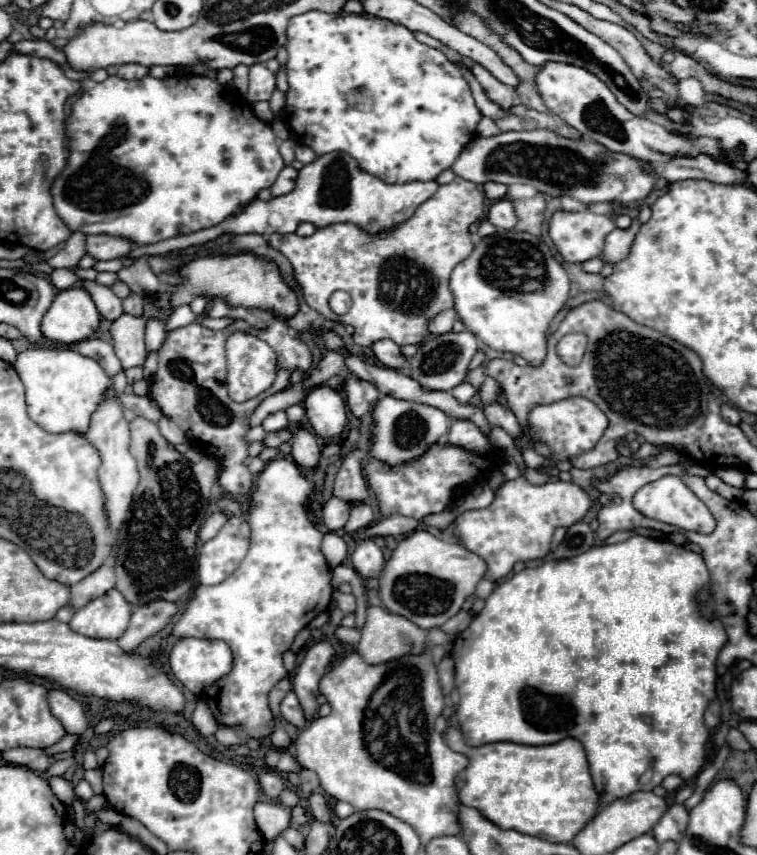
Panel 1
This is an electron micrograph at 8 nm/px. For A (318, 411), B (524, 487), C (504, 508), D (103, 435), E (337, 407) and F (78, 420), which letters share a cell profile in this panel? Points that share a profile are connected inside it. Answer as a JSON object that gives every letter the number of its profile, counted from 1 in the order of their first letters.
{"A":1,"B":2,"C":2,"D":3,"E":1,"F":4}

